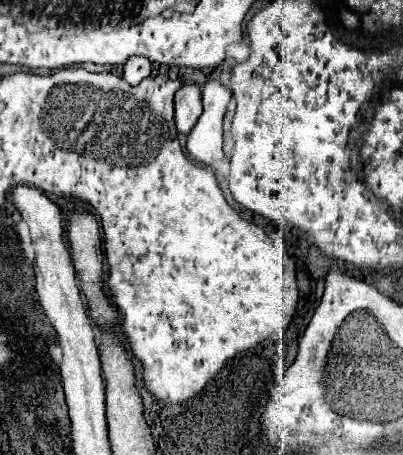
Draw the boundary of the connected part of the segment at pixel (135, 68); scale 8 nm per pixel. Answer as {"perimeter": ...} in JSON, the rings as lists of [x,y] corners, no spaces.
{"perimeter":[[[128,58],[124,64],[124,80],[128,84],[140,84],[144,78],[150,76],[152,62],[148,58]]]}

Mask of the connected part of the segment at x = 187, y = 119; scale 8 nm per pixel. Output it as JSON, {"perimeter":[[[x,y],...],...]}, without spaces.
{"perimeter":[[[182,84],[182,88],[174,96],[174,108],[176,108],[178,132],[188,134],[192,130],[194,122],[202,114],[200,88],[196,84]]]}

